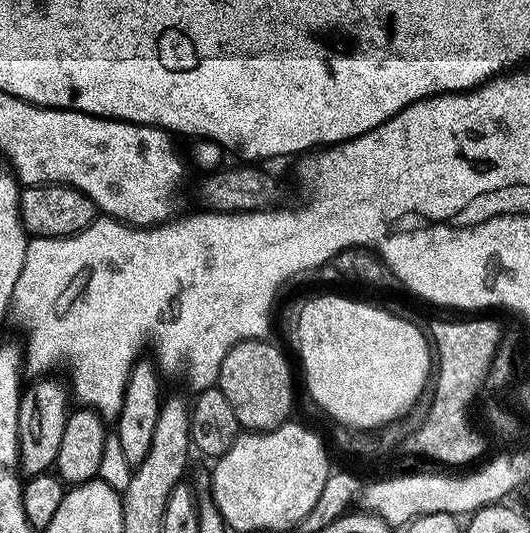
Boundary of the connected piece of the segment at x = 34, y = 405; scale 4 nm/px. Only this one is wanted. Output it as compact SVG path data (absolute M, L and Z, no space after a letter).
M42 380L25 389L18 415L18 451L21 471L27 477L47 475L57 465L60 445L64 443L64 430L71 415L70 396L60 381Z

